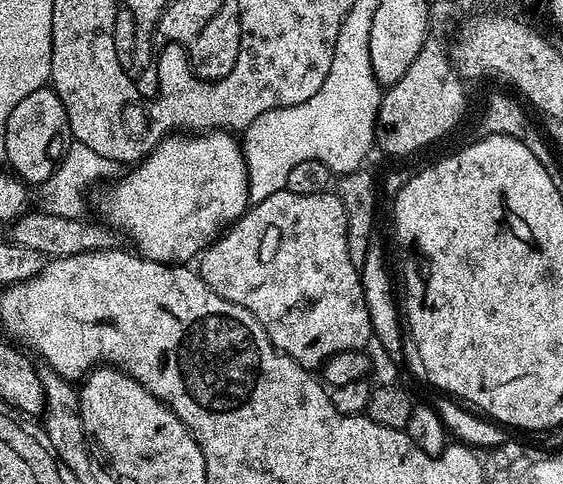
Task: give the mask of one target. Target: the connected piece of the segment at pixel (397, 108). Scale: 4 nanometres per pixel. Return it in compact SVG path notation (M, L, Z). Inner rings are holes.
M435 38L425 41L417 58L413 58L413 66L409 66L409 70L405 70L405 74L401 74L401 78L382 93L377 121L378 147L383 147L391 156L407 156L410 152L441 139L446 132L453 131L467 108L467 92L463 89L462 82L464 83L449 55L448 45L443 45Z

